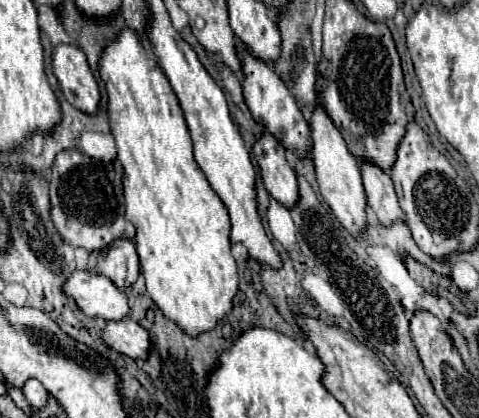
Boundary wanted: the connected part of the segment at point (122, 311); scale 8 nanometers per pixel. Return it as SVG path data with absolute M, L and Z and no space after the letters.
M75 271L65 283L65 293L75 299L75 303L87 317L121 321L131 311L127 295L119 291L105 275Z

